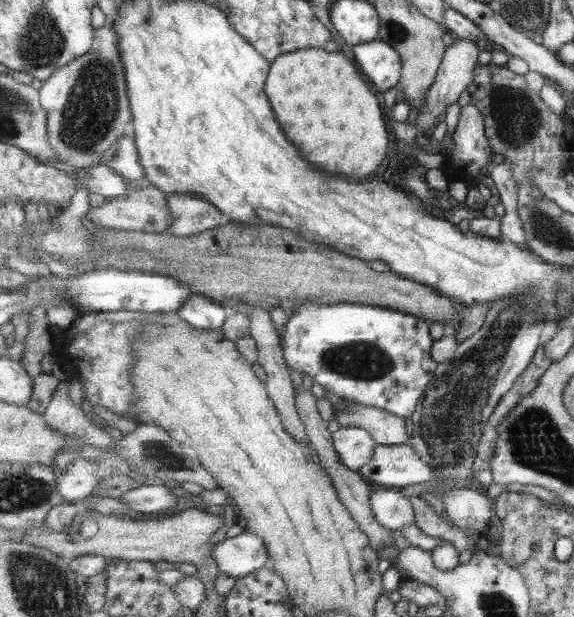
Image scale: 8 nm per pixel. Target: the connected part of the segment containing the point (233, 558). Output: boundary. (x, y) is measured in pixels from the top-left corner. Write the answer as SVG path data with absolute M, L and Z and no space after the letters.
M250 530L215 545L212 557L222 572L236 580L267 567L272 561L267 542Z

